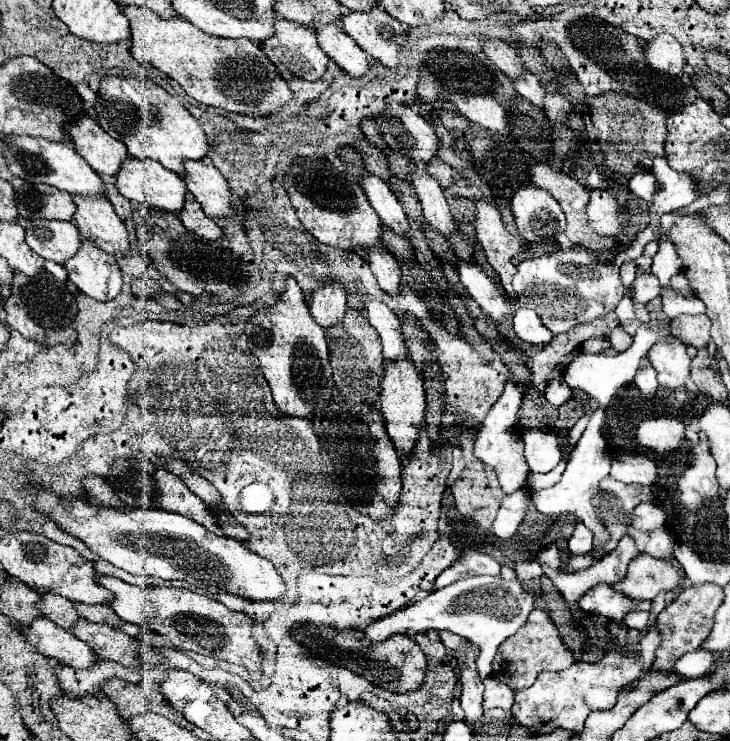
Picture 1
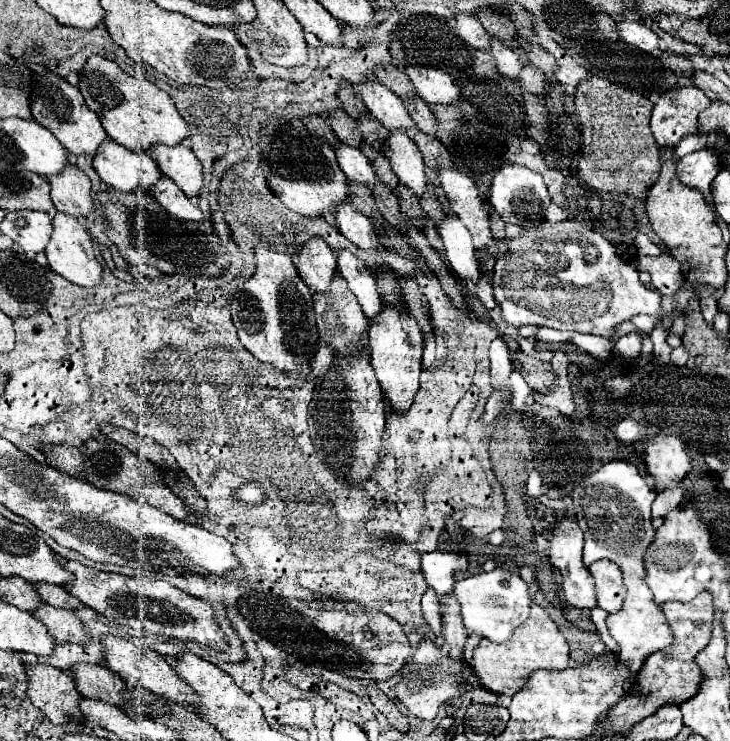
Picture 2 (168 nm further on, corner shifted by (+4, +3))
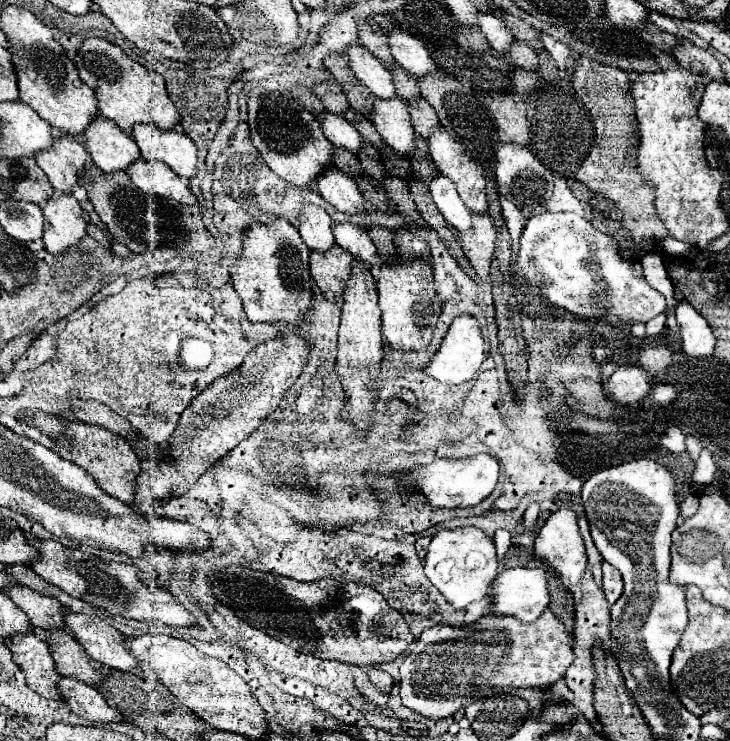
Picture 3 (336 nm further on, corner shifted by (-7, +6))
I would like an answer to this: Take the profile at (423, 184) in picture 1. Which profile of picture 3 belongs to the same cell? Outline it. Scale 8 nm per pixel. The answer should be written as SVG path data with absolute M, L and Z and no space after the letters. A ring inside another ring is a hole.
M400 96L388 100L378 98L370 112L370 120L382 140L398 154L408 156L414 150L414 128L406 110L406 100Z

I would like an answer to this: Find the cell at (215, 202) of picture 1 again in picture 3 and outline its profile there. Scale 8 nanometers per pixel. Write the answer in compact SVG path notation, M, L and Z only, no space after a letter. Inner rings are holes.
M134 124L132 138L146 160L160 160L188 180L196 174L196 146L180 130L160 130L156 124Z

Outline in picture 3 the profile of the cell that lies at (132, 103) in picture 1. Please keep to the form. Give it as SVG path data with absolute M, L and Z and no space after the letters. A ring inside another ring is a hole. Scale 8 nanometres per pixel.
M84 38L74 62L80 80L96 92L100 114L114 120L128 134L132 132L132 124L136 122L152 122L162 130L174 128L180 122L180 114L176 114L176 106L166 94L162 76L148 72L142 64L126 56L120 46L104 38Z

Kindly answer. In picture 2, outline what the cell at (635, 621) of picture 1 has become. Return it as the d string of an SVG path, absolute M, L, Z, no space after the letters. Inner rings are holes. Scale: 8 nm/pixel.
M609 559L595 561L589 567L589 573L595 579L597 595L599 595L599 607L607 613L619 613L625 601L625 585L623 585L623 573L617 567L617 563Z

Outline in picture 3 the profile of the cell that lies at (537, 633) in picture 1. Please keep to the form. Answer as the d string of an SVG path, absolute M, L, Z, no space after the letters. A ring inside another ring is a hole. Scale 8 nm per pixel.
M550 610L534 622L490 614L460 628L438 624L424 630L410 646L400 666L400 698L404 706L426 718L448 718L478 700L488 688L548 688L564 678L572 660L572 638Z

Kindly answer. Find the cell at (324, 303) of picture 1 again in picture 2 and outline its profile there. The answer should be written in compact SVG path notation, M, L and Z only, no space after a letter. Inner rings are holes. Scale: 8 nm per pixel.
M311 237L297 257L297 271L311 291L327 293L337 273L337 259L323 239Z

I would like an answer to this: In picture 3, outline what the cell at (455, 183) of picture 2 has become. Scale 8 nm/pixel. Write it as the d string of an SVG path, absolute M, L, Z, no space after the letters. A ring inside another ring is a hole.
M434 128L426 142L434 164L454 180L464 204L472 212L484 212L488 206L486 180L478 160L470 154L460 154L460 142L446 128Z

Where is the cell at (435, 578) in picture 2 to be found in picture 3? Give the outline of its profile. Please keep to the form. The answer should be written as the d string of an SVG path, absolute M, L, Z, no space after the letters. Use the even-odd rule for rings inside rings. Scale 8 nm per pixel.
M474 526L456 528L456 530L440 530L428 546L424 574L454 608L462 610L470 602L476 602L488 596L490 584L498 574L494 540Z

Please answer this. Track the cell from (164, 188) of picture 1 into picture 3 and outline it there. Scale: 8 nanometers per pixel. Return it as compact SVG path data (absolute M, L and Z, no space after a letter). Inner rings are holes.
M96 116L82 138L94 164L104 172L126 170L128 164L140 158L136 142L104 116Z

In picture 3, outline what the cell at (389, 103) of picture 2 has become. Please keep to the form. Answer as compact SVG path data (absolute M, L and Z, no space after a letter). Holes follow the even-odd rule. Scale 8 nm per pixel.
M360 44L350 46L346 50L346 58L348 58L348 64L350 64L352 72L356 74L356 78L374 96L378 96L378 98L392 98L392 96L396 96L390 70L378 58L374 58L364 46L360 46Z

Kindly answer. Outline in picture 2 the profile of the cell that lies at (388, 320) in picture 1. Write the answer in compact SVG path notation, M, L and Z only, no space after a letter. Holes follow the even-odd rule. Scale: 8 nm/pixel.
M339 251L337 253L337 269L349 283L349 289L357 297L365 317L369 321L375 321L375 317L383 311L383 301L377 293L377 283L373 273L365 267L363 261L359 261L353 253L349 251Z

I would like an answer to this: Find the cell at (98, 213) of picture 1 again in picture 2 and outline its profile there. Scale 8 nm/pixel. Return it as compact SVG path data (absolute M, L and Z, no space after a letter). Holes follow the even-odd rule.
M69 165L61 175L53 175L47 179L51 183L51 199L57 211L83 219L97 209L91 179L77 167Z

